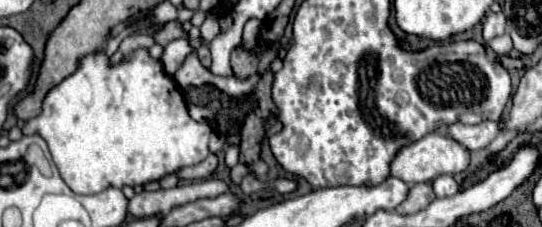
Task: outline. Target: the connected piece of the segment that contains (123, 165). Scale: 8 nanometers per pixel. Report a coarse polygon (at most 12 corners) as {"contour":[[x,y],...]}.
{"contour":[[148,48],[102,50],[22,132],[74,194],[160,180],[210,154]]}

